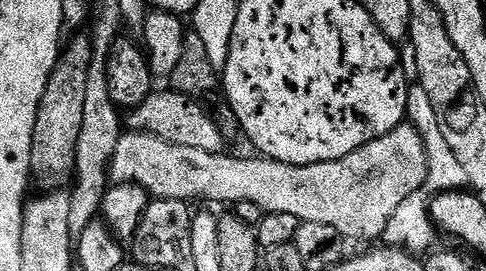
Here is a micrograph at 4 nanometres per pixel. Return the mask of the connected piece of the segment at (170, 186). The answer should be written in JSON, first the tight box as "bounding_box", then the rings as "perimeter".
{"bounding_box":[109,124,430,242],"perimeter":[[[413,124],[398,125],[388,135],[380,139],[372,139],[364,147],[352,151],[335,161],[312,163],[311,165],[289,165],[274,161],[271,157],[253,155],[254,157],[229,157],[229,152],[209,153],[196,151],[196,147],[180,147],[176,143],[168,143],[151,133],[123,132],[122,138],[112,155],[109,180],[123,185],[132,183],[144,187],[154,199],[176,199],[187,203],[195,203],[203,197],[206,201],[227,201],[230,207],[247,201],[256,203],[263,214],[279,213],[280,215],[296,215],[299,223],[324,223],[340,231],[347,242],[374,241],[385,234],[388,219],[396,215],[400,203],[408,199],[424,183],[430,170],[426,154],[426,140],[414,128]]]}

